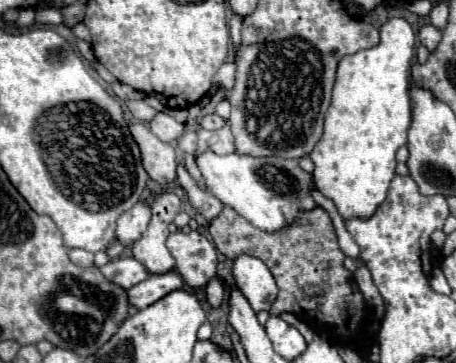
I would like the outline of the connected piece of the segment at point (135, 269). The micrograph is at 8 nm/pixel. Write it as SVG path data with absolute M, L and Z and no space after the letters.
M134 257L110 259L104 267L100 267L100 271L106 279L112 279L112 283L116 283L116 287L124 287L124 289L130 289L136 283L150 277L150 273L144 269L144 265L138 263Z

